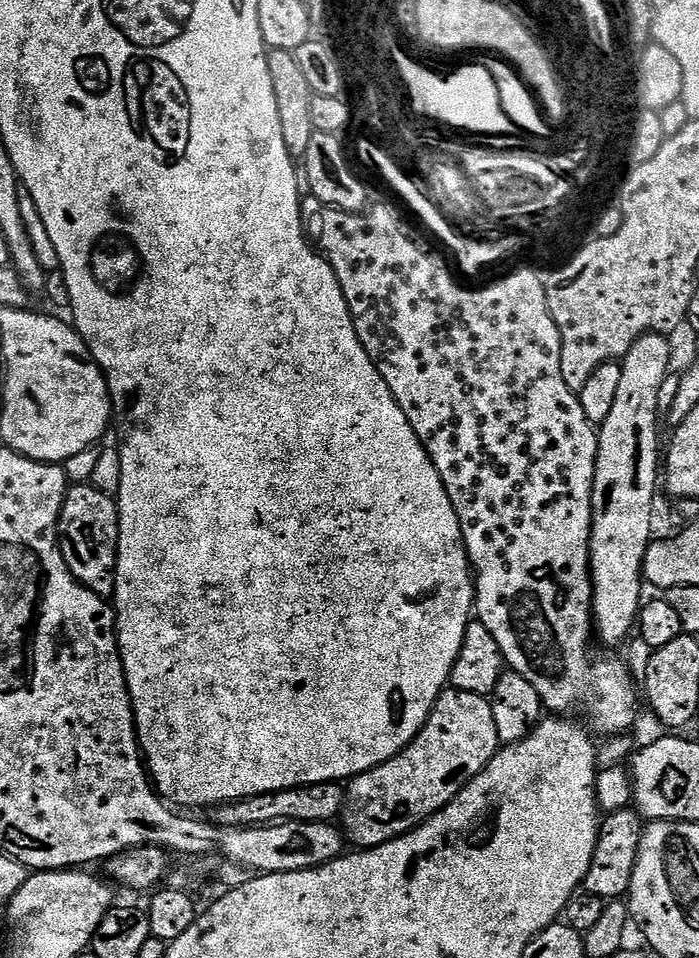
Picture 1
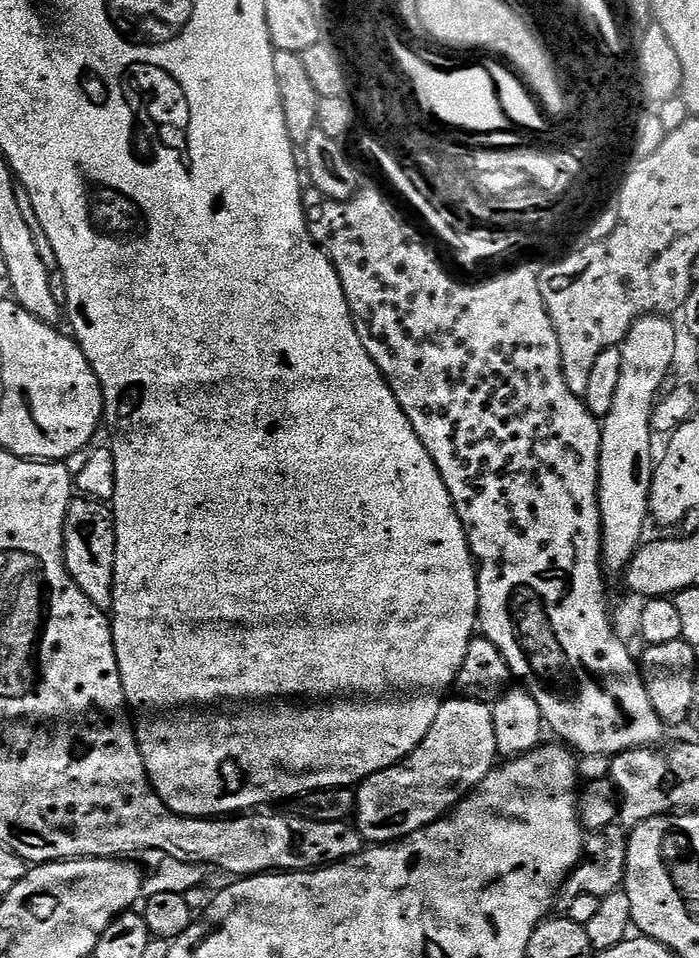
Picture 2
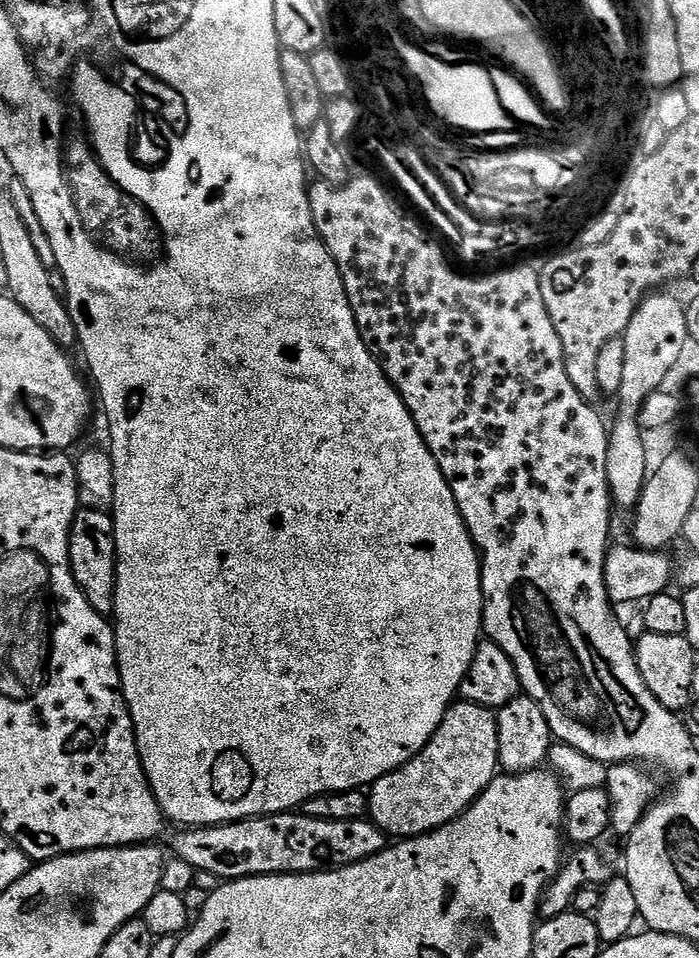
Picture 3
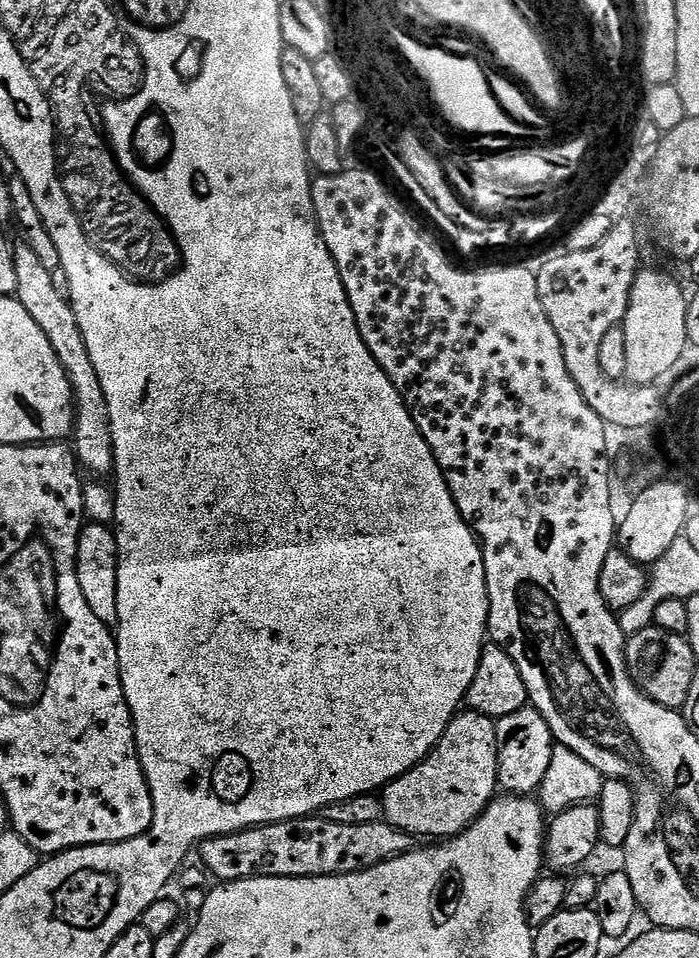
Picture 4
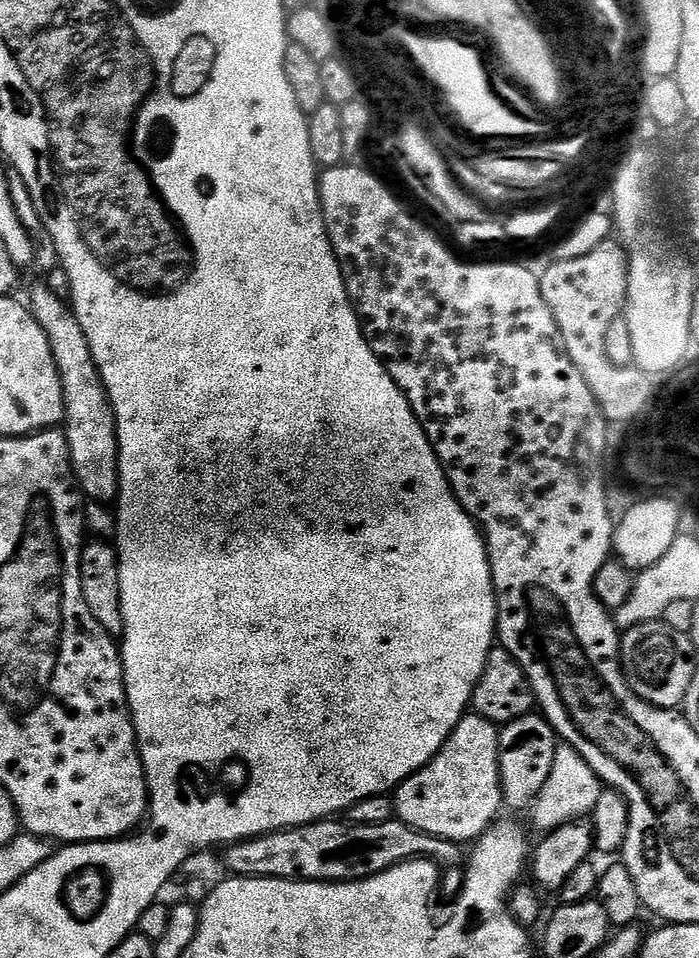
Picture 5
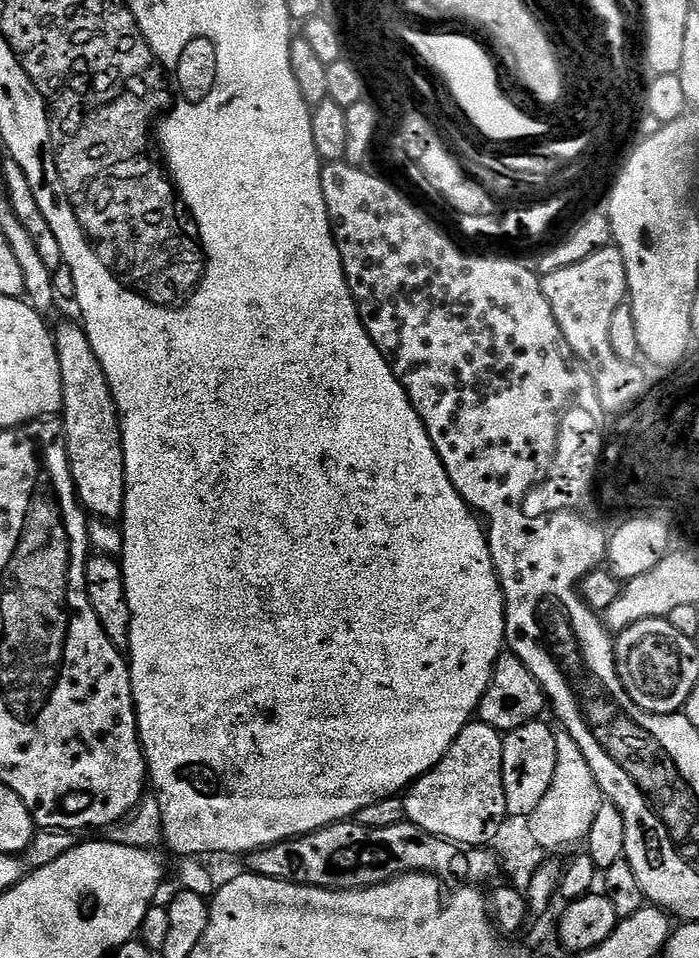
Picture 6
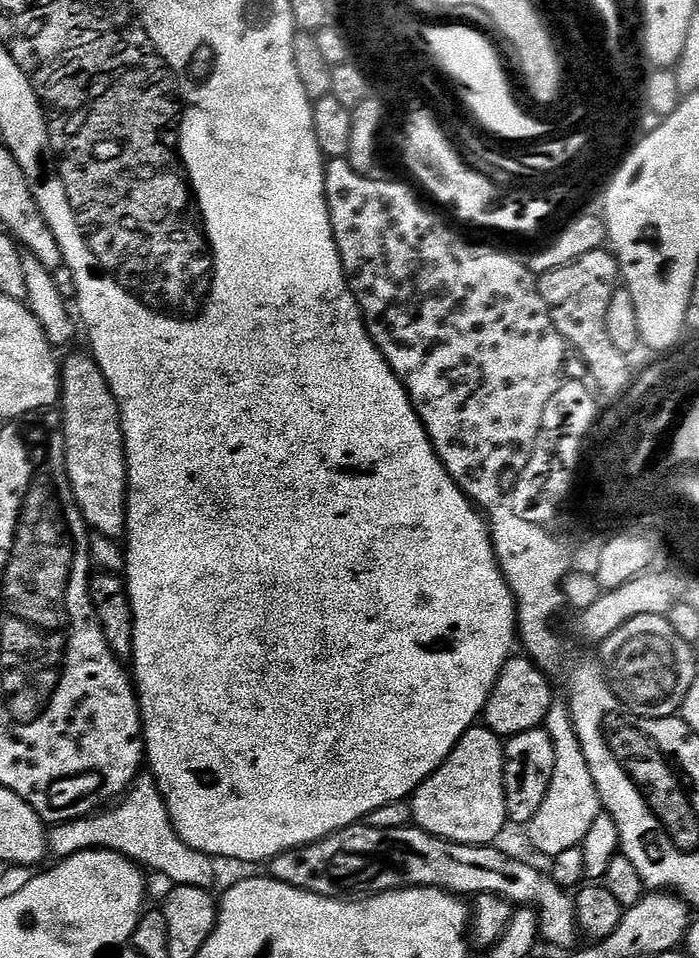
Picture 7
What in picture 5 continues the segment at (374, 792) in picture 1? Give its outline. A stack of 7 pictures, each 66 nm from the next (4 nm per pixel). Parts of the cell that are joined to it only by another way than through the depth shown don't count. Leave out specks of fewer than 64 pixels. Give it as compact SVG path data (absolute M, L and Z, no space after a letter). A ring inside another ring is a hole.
M465 714L433 760L395 789L394 799L398 819L420 832L437 836L440 840L479 840L487 828L497 823L504 803L504 791L500 788L500 734L497 725L481 716Z

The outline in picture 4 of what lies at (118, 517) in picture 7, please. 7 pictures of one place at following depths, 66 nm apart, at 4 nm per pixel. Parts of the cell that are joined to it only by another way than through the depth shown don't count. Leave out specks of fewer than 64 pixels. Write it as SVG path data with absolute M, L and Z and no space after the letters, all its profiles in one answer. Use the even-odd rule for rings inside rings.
M20 242L12 249L14 275L17 279L16 300L38 322L38 330L46 334L46 342L54 346L54 354L58 354L58 362L62 362L62 370L66 370L66 378L72 387L72 398L76 402L76 422L71 439L76 440L74 451L79 467L85 473L96 478L108 478L116 467L114 458L114 442L112 441L112 423L110 410L106 406L106 394L102 394L102 381L94 370L94 362L90 358L90 350L86 350L86 338L82 338L82 330L78 326L78 318L74 314L69 297L58 294L54 286L52 272L46 270L42 258L34 254L34 250L26 242Z

